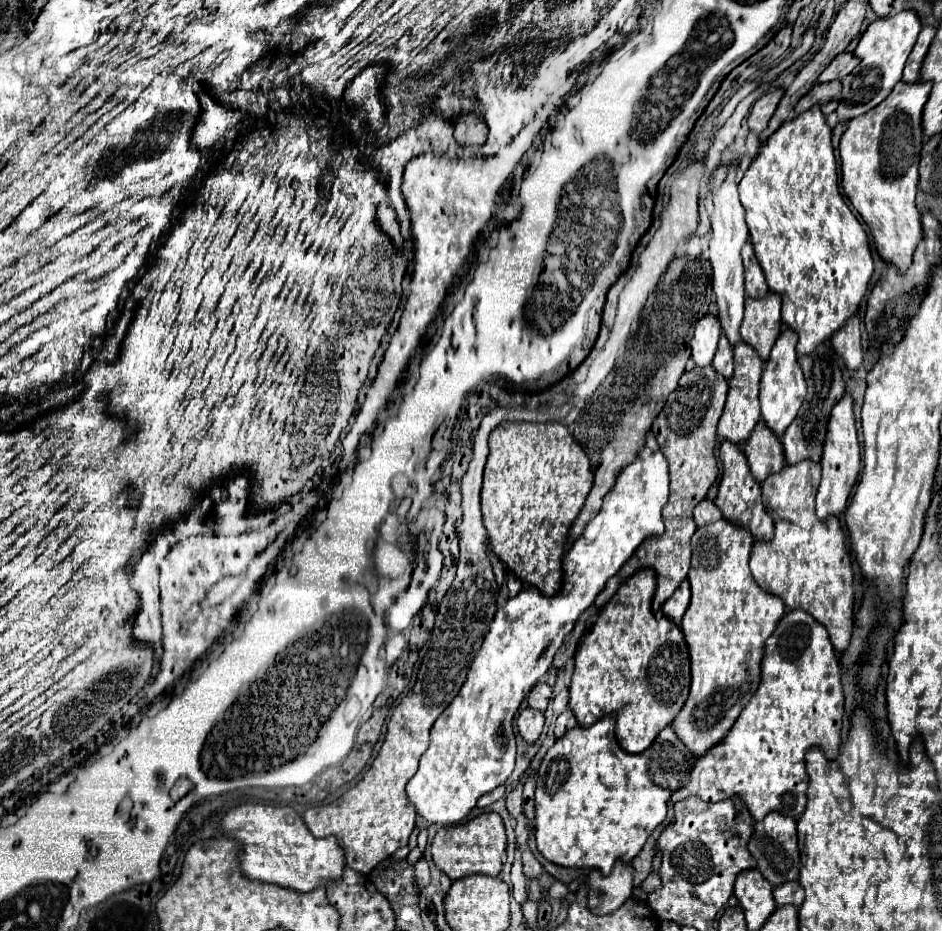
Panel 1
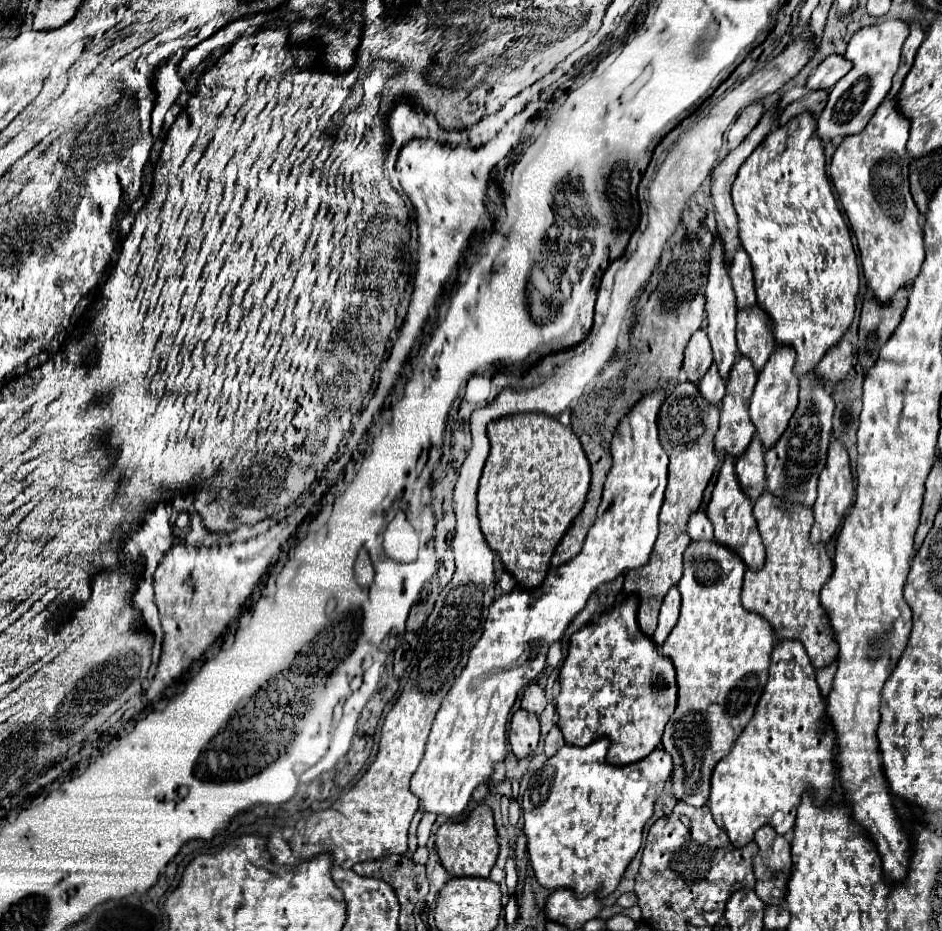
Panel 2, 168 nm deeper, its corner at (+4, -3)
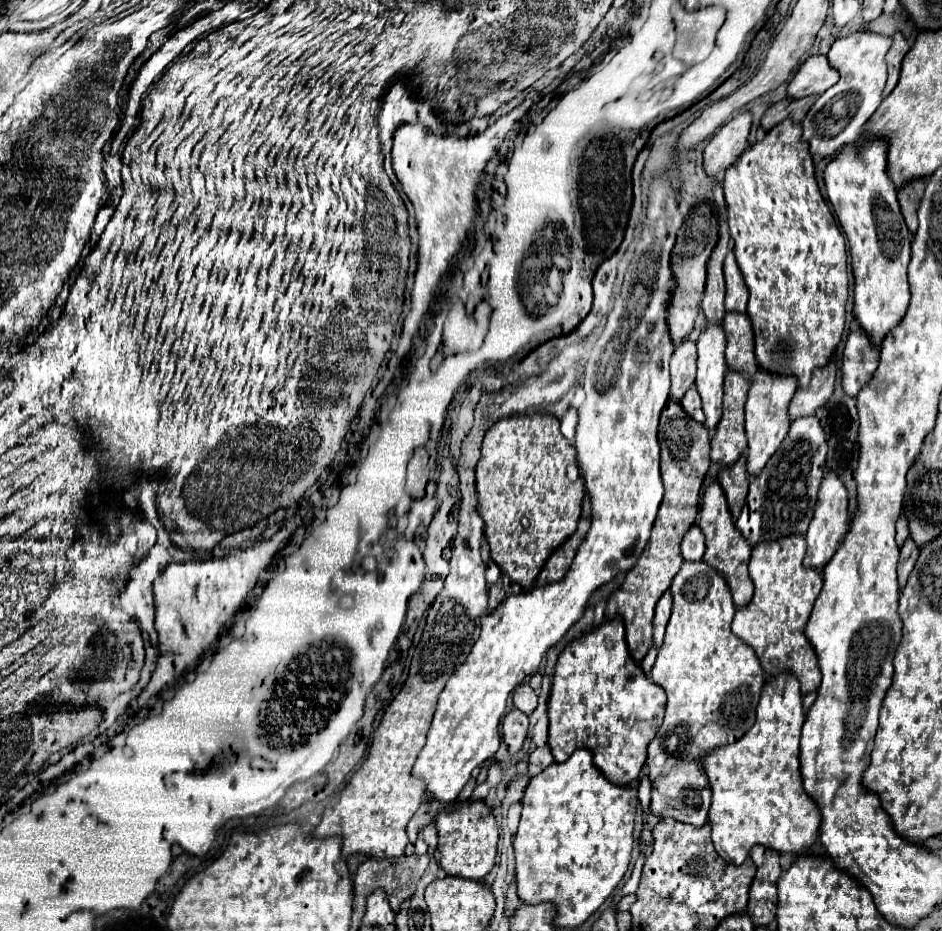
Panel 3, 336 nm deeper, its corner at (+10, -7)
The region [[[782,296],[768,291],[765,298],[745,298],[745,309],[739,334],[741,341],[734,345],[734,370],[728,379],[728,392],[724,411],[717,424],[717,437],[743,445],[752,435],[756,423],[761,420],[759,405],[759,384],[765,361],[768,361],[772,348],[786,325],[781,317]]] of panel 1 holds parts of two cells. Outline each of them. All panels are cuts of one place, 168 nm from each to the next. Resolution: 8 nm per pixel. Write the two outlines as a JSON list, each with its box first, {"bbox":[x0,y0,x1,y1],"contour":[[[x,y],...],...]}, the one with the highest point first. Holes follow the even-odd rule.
[{"bbox":[740,291,786,361],"contour":[[[772,291],[765,298],[745,298],[740,338],[755,348],[762,361],[768,361],[778,335],[786,327],[781,306],[782,296]]]},{"bbox":[717,341,765,445],"contour":[[[744,341],[734,345],[734,370],[728,379],[728,392],[724,411],[717,424],[717,437],[730,440],[736,445],[743,445],[752,435],[756,423],[761,420],[761,407],[759,405],[759,384],[761,381],[765,361],[762,361],[755,348]]]}]

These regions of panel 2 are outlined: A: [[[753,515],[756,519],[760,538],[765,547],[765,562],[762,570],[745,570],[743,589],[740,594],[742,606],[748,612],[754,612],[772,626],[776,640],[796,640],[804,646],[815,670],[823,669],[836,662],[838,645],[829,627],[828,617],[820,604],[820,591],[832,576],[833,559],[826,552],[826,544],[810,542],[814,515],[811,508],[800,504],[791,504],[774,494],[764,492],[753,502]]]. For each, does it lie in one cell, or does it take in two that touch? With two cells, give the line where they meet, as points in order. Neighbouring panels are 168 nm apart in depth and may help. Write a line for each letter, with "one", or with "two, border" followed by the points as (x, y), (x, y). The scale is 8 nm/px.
A: one

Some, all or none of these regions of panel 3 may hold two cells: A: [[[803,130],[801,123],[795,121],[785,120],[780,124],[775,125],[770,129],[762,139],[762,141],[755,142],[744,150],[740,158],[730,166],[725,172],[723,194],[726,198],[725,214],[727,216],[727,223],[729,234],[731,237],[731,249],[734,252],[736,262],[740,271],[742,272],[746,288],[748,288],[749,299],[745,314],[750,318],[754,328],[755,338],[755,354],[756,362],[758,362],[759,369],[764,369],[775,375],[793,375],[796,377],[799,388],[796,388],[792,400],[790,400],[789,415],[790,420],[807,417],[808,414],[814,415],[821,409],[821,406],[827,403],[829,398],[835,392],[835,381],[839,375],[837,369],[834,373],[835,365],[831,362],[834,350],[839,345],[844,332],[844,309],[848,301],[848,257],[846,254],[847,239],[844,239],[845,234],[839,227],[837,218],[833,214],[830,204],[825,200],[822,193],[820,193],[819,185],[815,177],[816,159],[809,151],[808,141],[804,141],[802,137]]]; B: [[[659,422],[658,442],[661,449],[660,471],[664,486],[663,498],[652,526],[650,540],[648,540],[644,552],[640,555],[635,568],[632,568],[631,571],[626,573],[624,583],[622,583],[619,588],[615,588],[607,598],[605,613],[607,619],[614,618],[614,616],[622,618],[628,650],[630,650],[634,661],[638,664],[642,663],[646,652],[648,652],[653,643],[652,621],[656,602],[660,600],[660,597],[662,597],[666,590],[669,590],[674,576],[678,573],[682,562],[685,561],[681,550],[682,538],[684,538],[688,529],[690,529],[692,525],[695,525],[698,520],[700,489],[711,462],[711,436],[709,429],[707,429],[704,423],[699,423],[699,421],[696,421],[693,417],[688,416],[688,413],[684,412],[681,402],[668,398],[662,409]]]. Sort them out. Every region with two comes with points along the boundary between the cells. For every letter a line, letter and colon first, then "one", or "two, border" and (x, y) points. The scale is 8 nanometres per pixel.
A: two, border (830, 362), (817, 367), (811, 373), (808, 383), (799, 388)
B: one

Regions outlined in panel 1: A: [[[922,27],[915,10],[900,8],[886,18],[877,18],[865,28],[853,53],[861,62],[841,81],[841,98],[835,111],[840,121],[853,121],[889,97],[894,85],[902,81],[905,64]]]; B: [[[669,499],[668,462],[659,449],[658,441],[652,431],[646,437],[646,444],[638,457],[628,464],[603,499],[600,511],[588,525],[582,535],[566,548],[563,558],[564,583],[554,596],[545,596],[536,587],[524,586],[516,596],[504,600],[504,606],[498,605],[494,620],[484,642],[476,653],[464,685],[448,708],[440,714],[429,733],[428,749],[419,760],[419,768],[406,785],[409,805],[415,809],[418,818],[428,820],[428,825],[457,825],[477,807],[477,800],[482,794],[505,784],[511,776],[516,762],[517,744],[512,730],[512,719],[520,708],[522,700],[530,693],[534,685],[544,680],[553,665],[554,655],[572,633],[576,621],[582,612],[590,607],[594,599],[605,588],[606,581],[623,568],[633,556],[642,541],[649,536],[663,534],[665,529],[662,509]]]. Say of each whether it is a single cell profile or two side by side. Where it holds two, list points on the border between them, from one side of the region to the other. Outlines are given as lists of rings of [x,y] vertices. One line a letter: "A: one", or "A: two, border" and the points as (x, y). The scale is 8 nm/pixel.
A: one
B: one

